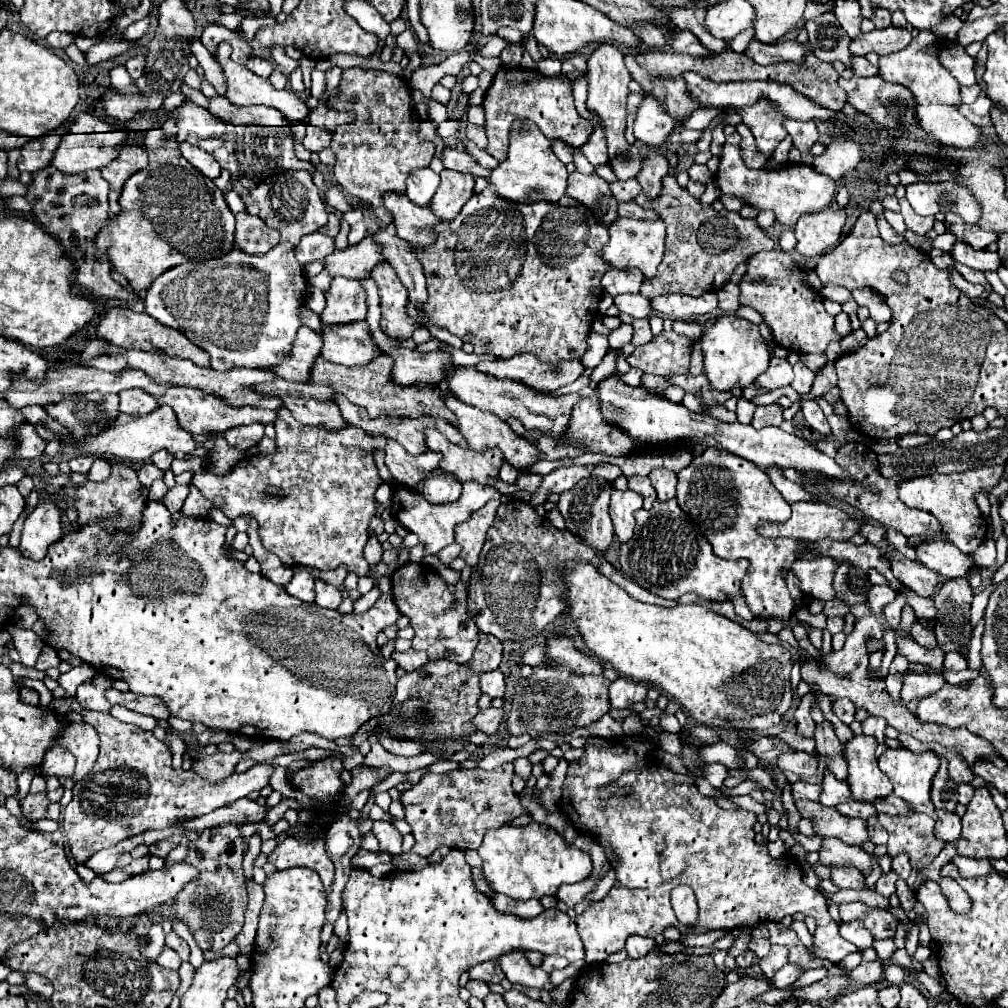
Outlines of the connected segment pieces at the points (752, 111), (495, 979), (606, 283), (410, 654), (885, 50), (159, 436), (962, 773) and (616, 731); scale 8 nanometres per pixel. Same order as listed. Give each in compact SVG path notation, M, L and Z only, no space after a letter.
M761 99L761 103L755 103L753 107L745 107L737 111L743 117L743 123L751 129L755 135L757 147L761 153L771 155L773 149L789 135L783 123L787 121L769 99Z
M496 960L485 961L481 965L475 965L471 969L471 979L481 979L485 983L501 983L505 979L505 975L501 973L501 969Z
M609 269L603 279L601 285L605 289L605 293L609 293L611 297L621 295L621 293L637 293L641 283L643 283L643 275L641 271L617 271L617 269Z
M409 649L409 651L405 651L405 653L399 653L399 651L393 651L393 655L391 655L397 663L399 663L399 667L403 667L405 671L415 671L417 667L421 667L421 665L425 665L427 663L427 655L425 655L425 651L413 651L413 649Z
M897 27L875 29L871 33L861 33L859 37L855 37L849 49L853 55L867 55L867 53L889 55L905 49L911 37L913 35L907 29L897 29Z
M159 407L157 411L149 413L149 415L119 415L117 421L113 425L109 425L103 433L89 437L89 439L75 439L71 437L77 447L83 453L93 453L93 455L101 455L107 453L107 457L115 457L115 459L129 459L129 461L145 461L149 459L153 453L167 449L171 453L191 453L195 451L195 439L189 431L185 431L183 427L177 427L177 417L173 415L171 407Z
M951 759L949 761L949 777L955 783L971 783L971 779L975 777L973 771L961 761L961 759Z
M607 713L603 715L597 723L585 727L585 729L576 729L571 735L565 735L561 737L559 741L559 747L564 743L570 743L573 738L577 737L587 737L587 735L599 735L599 737L607 737L607 739L619 739L623 735L623 729L617 721L613 721L613 717Z

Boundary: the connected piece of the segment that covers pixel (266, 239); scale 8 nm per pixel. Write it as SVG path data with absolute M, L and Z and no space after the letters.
M249 213L235 215L235 247L243 249L249 255L267 253L279 243L281 236L278 231L267 227L259 217Z

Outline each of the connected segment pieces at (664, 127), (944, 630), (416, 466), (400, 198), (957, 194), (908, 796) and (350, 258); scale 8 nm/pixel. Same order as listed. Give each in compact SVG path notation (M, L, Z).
M643 93L641 105L637 109L635 127L633 127L635 139L649 147L661 147L667 135L673 131L673 127L675 127L675 119L665 111L661 99Z
M967 577L947 579L933 595L937 617L935 617L935 635L943 651L959 651L969 641L971 623L969 609L973 601L973 589Z
M387 441L385 445L385 465L391 471L391 477L401 481L407 487L415 487L425 475L439 467L441 453L435 453L431 449L425 451L425 455L409 455L399 443Z
M389 193L383 199L385 209L393 215L397 235L411 245L425 247L433 243L433 231L429 231L439 219L429 207L417 207L409 203L407 195Z
M911 183L907 185L907 201L919 215L937 215L953 211L967 223L977 223L979 205L955 183Z
M887 749L879 757L879 769L893 783L893 793L897 797L901 797L903 801L907 801L915 813L925 813L933 819L935 819L935 807L929 799L929 793L931 793L931 779L937 773L937 767L939 767L939 757L933 751L925 751L925 753L917 755L909 749Z
M365 237L357 245L335 249L323 259L323 265L333 277L341 275L349 279L367 279L379 261L383 261L381 247L371 237Z

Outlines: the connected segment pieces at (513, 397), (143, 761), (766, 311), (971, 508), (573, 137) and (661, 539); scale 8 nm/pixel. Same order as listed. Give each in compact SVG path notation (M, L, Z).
M453 365L445 369L445 383L447 383L447 389L463 403L479 407L483 411L493 411L503 421L507 421L509 417L517 417L525 425L525 429L539 429L555 437L565 431L571 409L581 399L579 393L569 393L563 397L541 395L525 387L523 383L513 383L513 379L493 379L491 375L483 375L475 367L461 367L461 365Z
M54 698L49 708L64 712L69 708L81 713L83 719L97 729L101 739L99 757L93 771L75 783L73 801L63 809L63 831L77 863L85 863L89 855L105 847L113 847L131 835L147 829L165 829L177 819L205 815L217 807L247 797L251 791L261 791L265 785L269 785L275 771L275 765L257 763L245 773L233 773L219 783L209 783L195 771L173 769L169 749L153 735L153 731L121 723L109 713L81 709L76 698Z
M775 249L749 257L747 271L741 277L739 287L741 305L749 305L763 315L763 321L769 325L777 345L797 353L825 353L829 343L843 339L835 331L835 317L825 311L821 297L803 283L803 269L789 253Z
M993 465L993 467L969 469L969 471L953 473L953 475L925 475L917 479L907 479L905 483L899 485L899 497L905 505L923 509L935 515L941 521L947 541L957 545L961 553L971 555L987 539L987 523L975 503L975 493L981 489L989 491L993 485L997 485L1001 473L1003 473L1003 467Z
M501 67L493 79L493 85L485 93L483 99L485 107L485 131L487 131L487 153L491 153L495 159L505 161L505 155L509 151L509 131L511 123L519 119L533 121L539 131L549 139L561 139L569 147L581 147L587 143L589 135L593 133L593 123L583 119L573 101L573 79L565 75L545 77L539 71L523 69L523 67Z
M675 499L669 501L655 501L655 505L645 511L639 509L635 513L637 525L635 535L629 543L621 545L619 561L621 561L621 573L641 585L643 589L665 597L665 599L677 599L683 593L697 593L705 599L715 601L731 601L735 607L735 613L751 621L753 613L749 611L745 597L741 595L741 579L749 567L747 559L727 561L713 553L709 541L701 531L693 529L693 523L683 521L687 517Z

